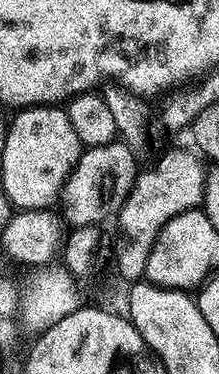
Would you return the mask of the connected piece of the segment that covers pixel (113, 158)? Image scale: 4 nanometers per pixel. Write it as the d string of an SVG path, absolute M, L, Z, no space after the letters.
M122 141L97 145L96 147L89 147L84 150L83 154L79 156L77 165L69 173L63 185L63 191L60 192L57 200L57 207L61 212L61 219L64 224L71 223L70 226L72 228L94 227L96 225L103 225L103 222L110 215L111 218L118 216L125 197L129 197L129 193L135 184L137 166L135 167L135 155L131 151L134 150Z

